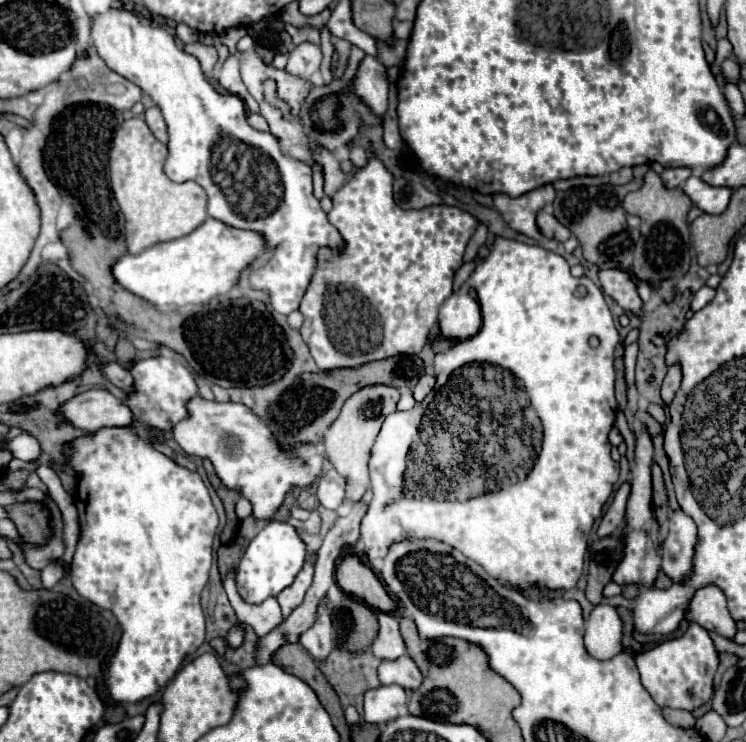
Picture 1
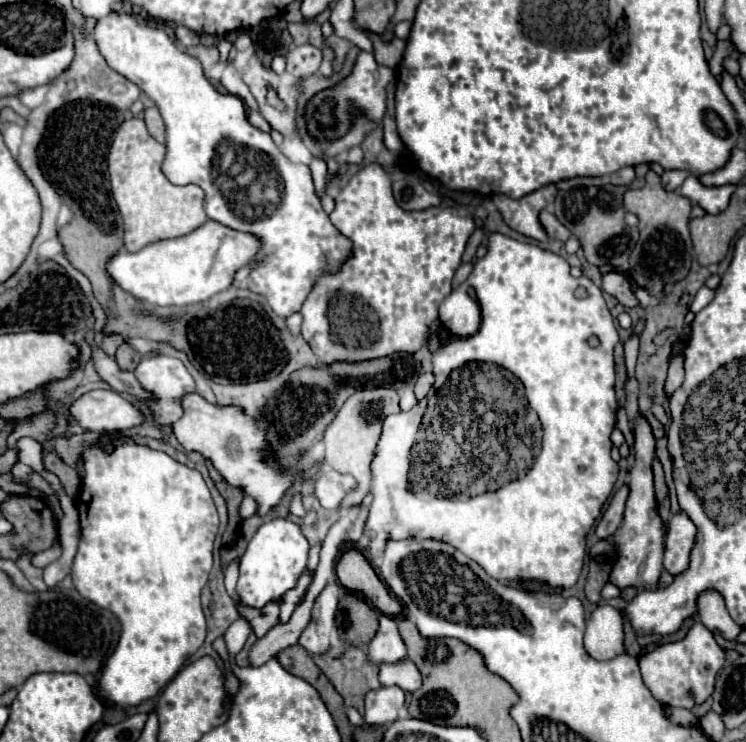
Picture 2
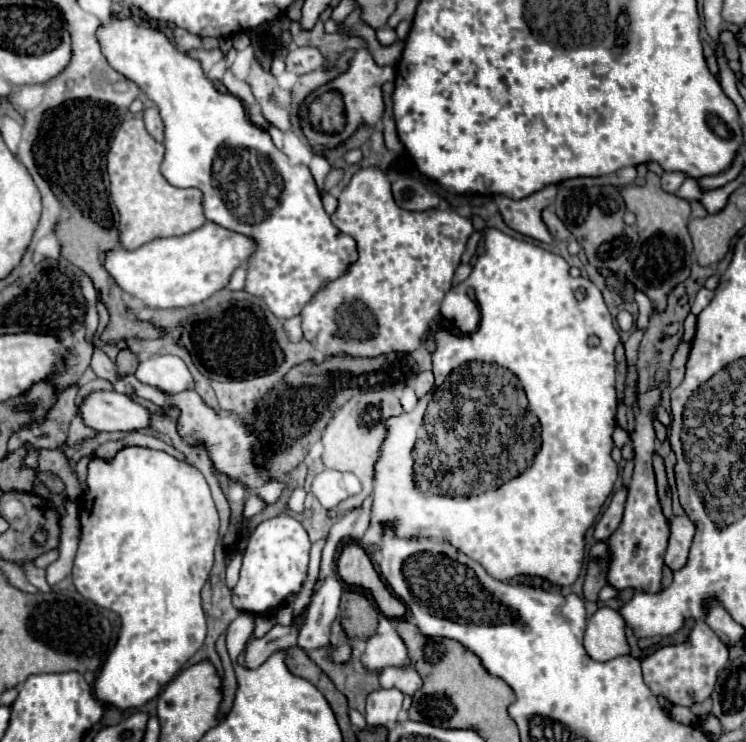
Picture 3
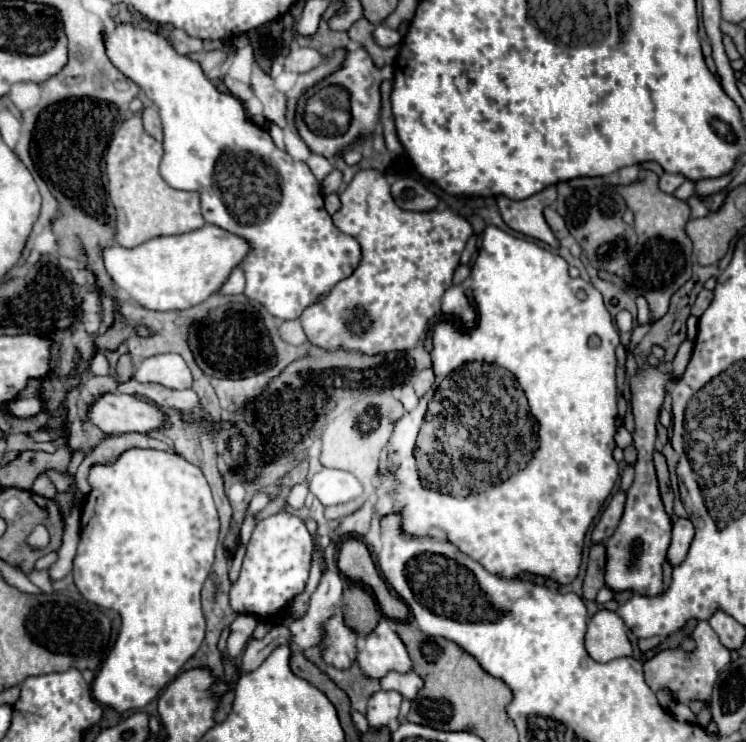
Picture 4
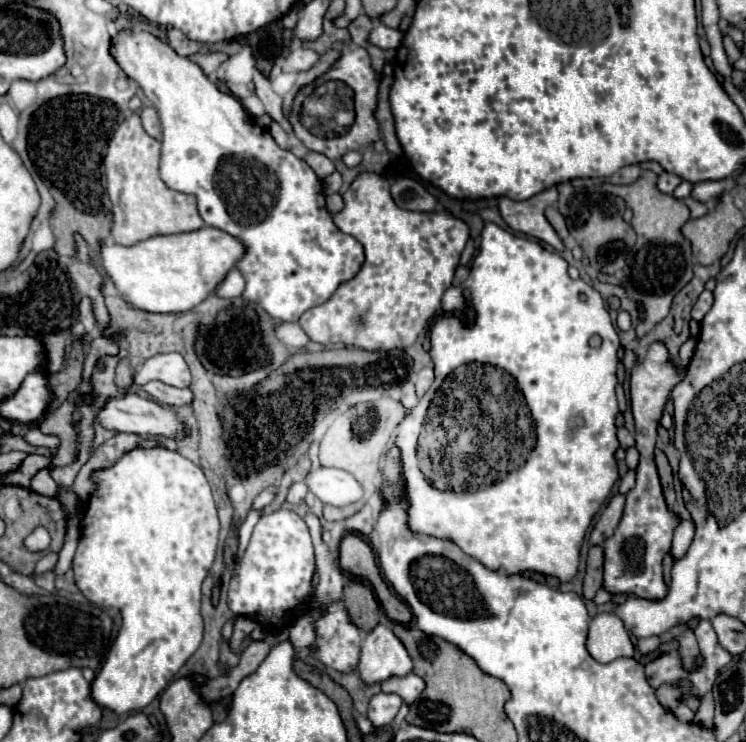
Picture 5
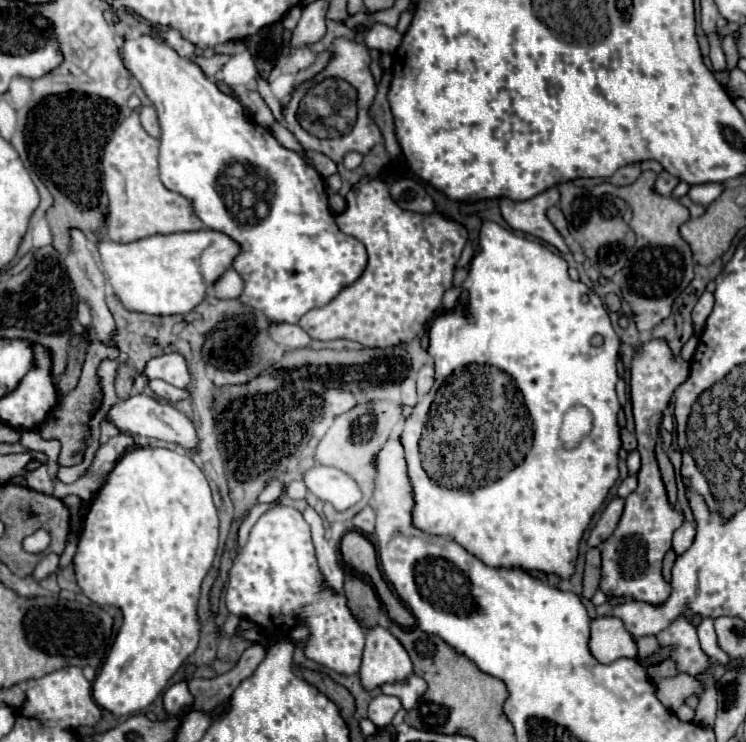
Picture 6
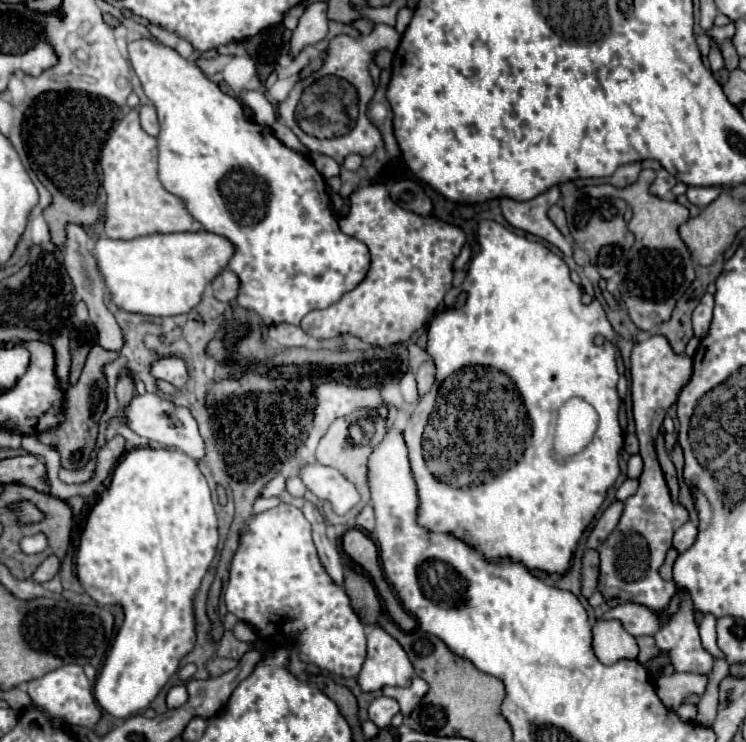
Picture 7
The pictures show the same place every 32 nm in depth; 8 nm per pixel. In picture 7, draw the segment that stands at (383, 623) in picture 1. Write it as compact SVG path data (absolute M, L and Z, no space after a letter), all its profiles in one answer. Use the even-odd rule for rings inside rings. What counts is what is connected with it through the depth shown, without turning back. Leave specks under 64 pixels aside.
M376 626L368 634L368 656L356 678L360 690L376 692L384 686L410 686L412 676L414 668L402 646Z

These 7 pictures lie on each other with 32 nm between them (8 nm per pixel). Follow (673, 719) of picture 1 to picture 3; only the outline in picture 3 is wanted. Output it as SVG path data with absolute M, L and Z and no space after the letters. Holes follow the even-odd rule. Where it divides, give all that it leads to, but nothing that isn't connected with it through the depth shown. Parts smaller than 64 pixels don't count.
M674 706L672 710L670 710L670 716L676 720L676 722L680 722L680 724L696 724L696 716L690 712L690 708L686 708L686 706Z

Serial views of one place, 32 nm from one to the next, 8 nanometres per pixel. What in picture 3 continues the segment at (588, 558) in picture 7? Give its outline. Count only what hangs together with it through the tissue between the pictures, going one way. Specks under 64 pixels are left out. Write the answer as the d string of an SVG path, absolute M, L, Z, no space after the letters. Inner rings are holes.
M596 542L590 548L590 562L584 580L584 598L596 602L600 588L606 584L606 572L610 564L610 552L604 542Z

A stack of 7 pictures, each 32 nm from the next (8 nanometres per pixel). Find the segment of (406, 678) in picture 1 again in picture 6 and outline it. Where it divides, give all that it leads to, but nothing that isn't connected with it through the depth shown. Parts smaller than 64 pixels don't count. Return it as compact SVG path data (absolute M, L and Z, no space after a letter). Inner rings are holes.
M410 676L404 684L384 684L382 692L388 696L396 696L402 702L404 710L410 710L412 706L416 706L418 698L424 694L424 690L428 688L428 684L418 678L418 676Z

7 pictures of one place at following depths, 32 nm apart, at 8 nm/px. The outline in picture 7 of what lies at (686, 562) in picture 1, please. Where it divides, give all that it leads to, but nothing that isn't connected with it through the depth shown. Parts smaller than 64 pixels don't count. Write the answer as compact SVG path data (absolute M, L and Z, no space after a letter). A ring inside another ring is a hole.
M692 522L682 524L682 526L676 530L676 534L674 534L674 548L676 548L678 552L688 550L688 548L694 544L696 534L698 534L698 526L696 526L696 524L692 524Z

